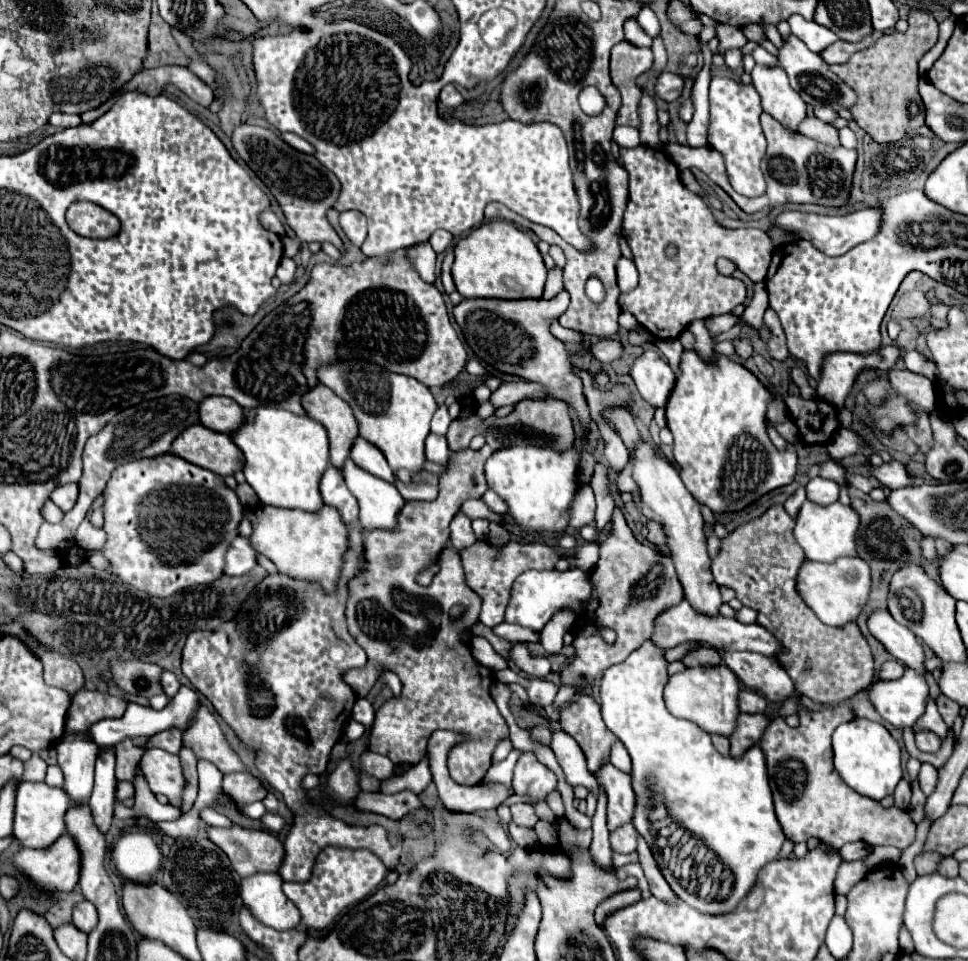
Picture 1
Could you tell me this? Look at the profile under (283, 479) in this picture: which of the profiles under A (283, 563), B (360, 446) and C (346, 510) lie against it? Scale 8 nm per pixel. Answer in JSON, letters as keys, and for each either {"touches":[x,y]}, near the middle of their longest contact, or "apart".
{"A":{"touches":[290,508]},"B":"apart","C":{"touches":[318,488]}}

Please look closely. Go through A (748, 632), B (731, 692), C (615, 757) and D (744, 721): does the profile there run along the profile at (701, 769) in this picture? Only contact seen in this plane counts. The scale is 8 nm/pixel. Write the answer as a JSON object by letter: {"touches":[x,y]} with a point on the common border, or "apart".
{"A":{"touches":[655,645]},"B":{"touches":[680,717]},"C":{"touches":[627,752]},"D":{"touches":[745,751]}}

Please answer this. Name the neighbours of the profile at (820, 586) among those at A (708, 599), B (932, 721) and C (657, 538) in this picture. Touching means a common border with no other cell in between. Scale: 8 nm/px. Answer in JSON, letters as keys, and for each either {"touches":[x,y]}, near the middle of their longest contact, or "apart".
{"A":"apart","B":"apart","C":"apart"}

